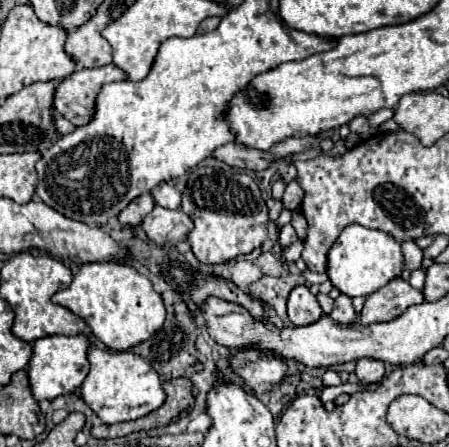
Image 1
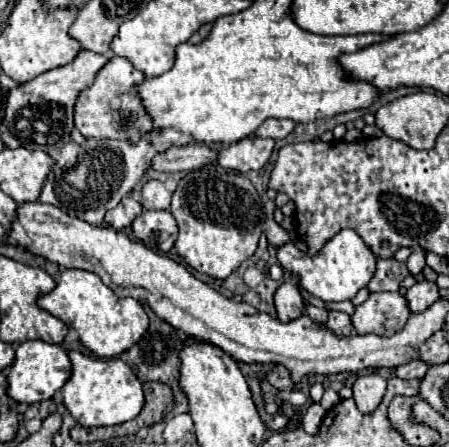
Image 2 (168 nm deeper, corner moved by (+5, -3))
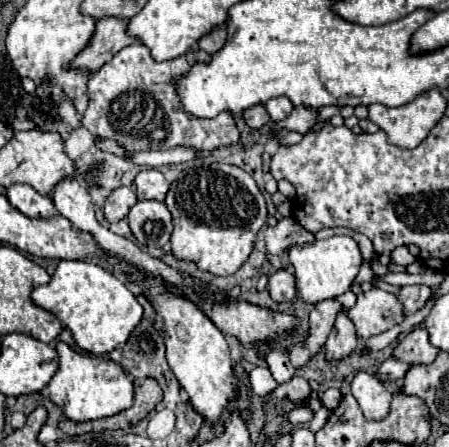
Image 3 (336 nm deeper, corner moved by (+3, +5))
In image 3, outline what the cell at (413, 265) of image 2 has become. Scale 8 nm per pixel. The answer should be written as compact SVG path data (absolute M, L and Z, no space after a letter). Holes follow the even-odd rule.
M401 246L401 248L395 248L393 250L393 254L391 254L391 260L395 262L395 264L401 264L401 266L409 266L409 264L413 264L417 258L407 250L407 246Z

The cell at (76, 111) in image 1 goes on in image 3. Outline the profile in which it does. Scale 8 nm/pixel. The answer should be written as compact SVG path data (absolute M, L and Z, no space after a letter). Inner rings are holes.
M131 44L103 64L87 84L89 106L83 114L83 126L103 138L113 138L127 150L169 150L179 144L197 150L217 150L239 142L239 130L233 116L217 116L217 120L197 120L181 112L181 102L169 80L181 76L193 60L201 60L205 52L189 52L175 60L155 62L143 44Z

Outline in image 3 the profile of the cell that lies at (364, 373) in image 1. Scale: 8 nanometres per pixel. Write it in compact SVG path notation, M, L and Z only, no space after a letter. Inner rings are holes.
M357 372L351 382L351 394L359 402L367 420L381 420L389 412L391 392L369 372Z

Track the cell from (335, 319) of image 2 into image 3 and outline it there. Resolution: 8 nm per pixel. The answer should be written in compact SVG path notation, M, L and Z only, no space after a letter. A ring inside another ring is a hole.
M341 312L325 342L325 348L327 348L325 356L329 360L341 360L341 358L353 354L357 350L357 344L359 344L359 340L355 334L355 326L349 320L349 316L345 312Z

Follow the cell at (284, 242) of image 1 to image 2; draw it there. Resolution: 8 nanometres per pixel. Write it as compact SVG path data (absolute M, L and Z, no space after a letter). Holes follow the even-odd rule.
M341 230L313 258L297 250L293 244L285 244L277 250L277 260L285 270L299 276L299 284L309 294L321 298L323 302L351 300L357 294L357 290L367 286L367 282L375 272L375 256L371 254L371 250L365 246L365 242L355 230Z

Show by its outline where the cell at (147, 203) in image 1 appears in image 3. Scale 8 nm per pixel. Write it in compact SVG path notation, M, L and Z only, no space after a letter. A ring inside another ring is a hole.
M133 188L113 190L111 196L105 200L105 206L103 206L105 218L109 222L119 222L121 218L125 218L129 214L129 210L133 208L135 202L137 202L137 194L133 192Z

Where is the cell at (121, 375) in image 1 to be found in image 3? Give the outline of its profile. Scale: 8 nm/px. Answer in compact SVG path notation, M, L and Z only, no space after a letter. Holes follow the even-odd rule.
M57 342L55 350L59 352L59 370L51 378L47 388L49 388L49 398L63 408L69 420L85 422L85 420L107 418L133 406L133 396L135 396L133 382L121 368L121 364L109 358L75 352L65 342Z

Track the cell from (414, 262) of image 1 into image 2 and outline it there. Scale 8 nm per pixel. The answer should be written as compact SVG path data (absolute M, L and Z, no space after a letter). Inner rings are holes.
M395 258L389 260L377 260L377 268L375 268L375 276L369 280L367 288L371 292L397 292L403 278L409 274L407 266L397 262Z

